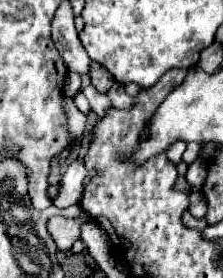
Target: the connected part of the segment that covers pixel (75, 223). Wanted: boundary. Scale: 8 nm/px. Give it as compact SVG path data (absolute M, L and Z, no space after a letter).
M83 211L79 215L79 219L67 219L67 217L51 217L47 221L47 229L53 237L53 241L57 243L59 251L69 251L71 245L79 239L79 223L83 219L89 219Z

